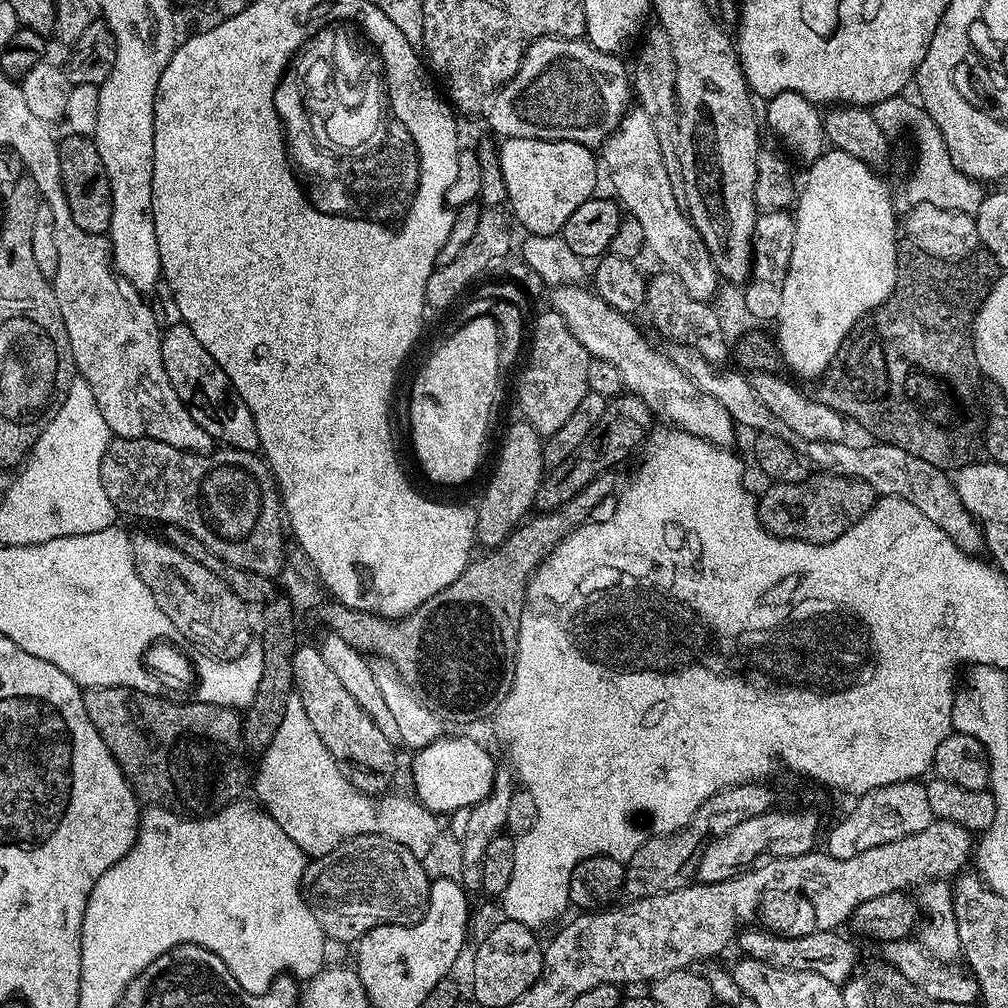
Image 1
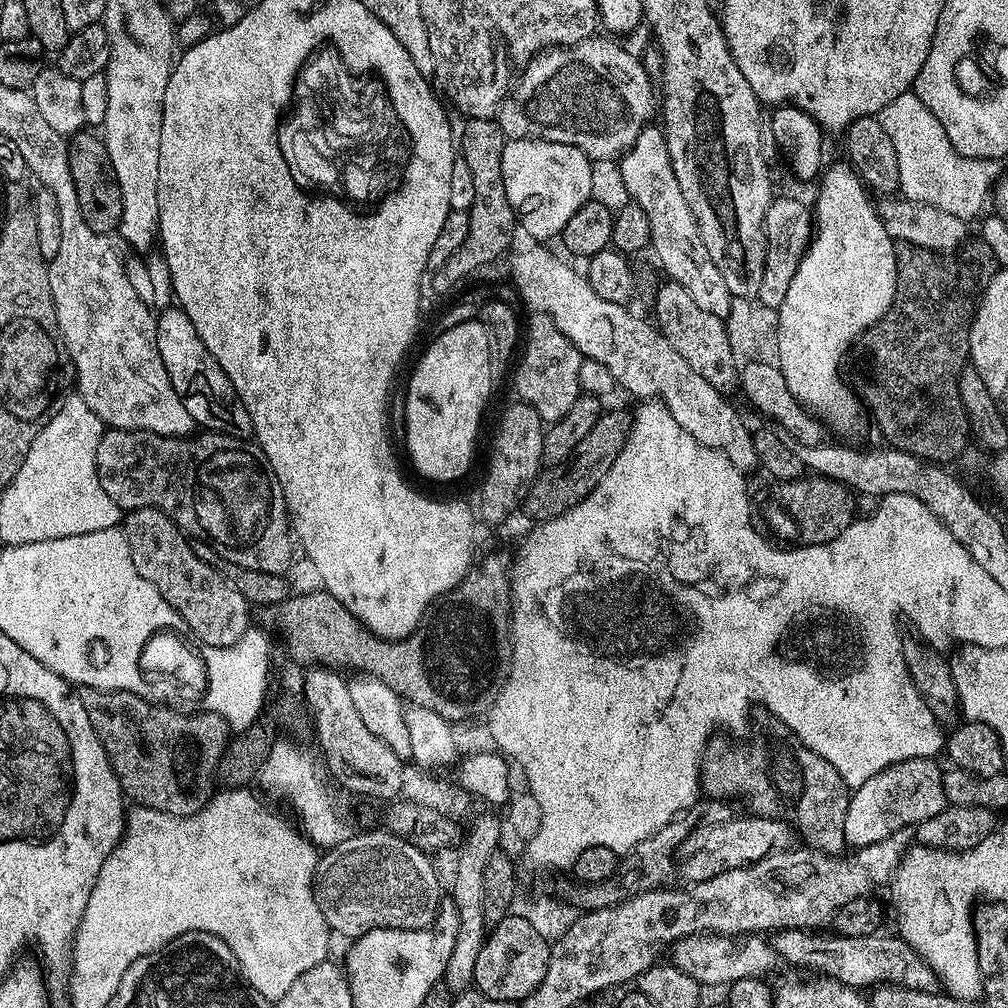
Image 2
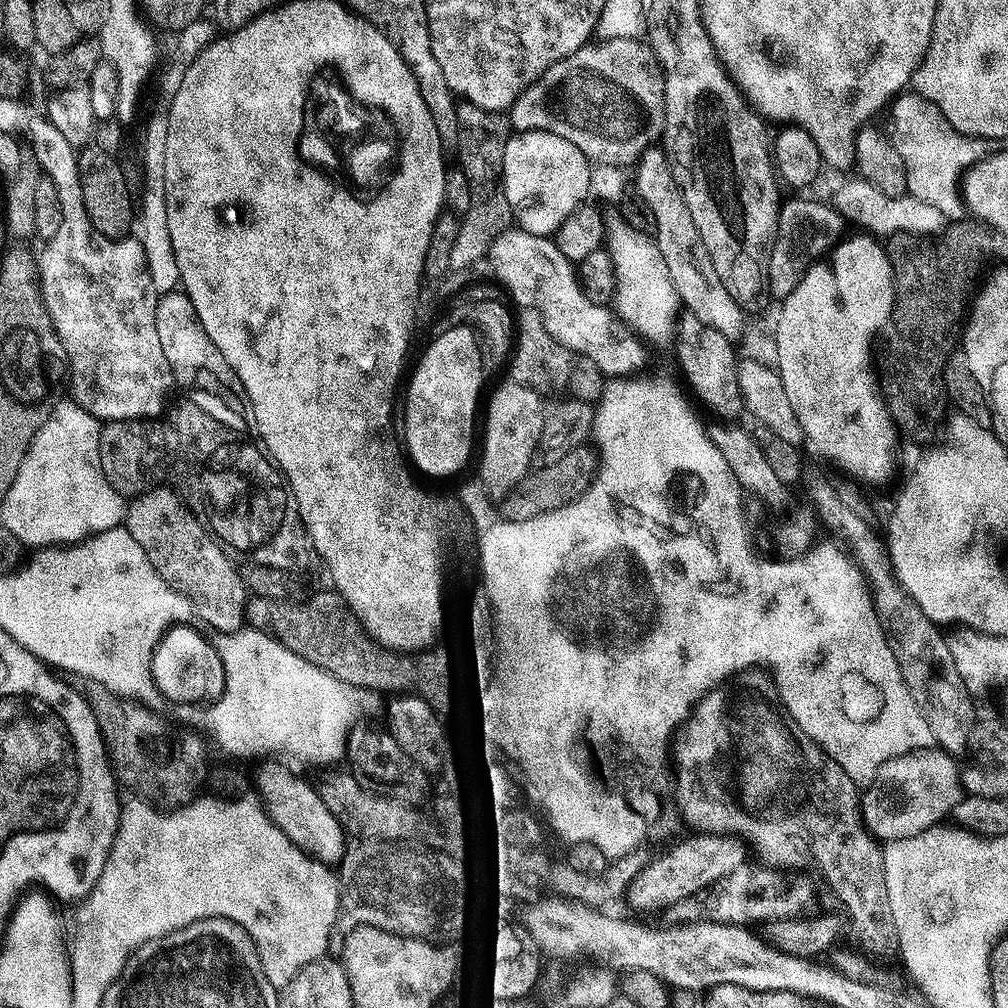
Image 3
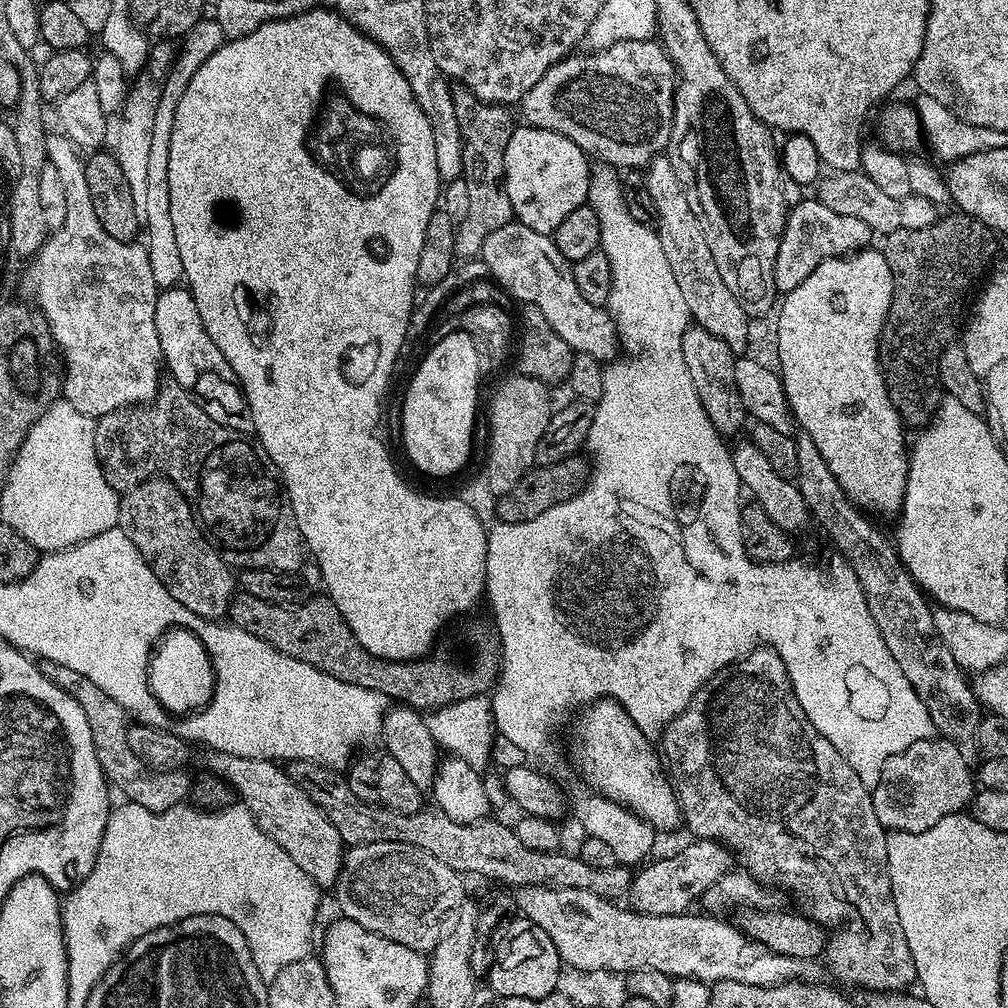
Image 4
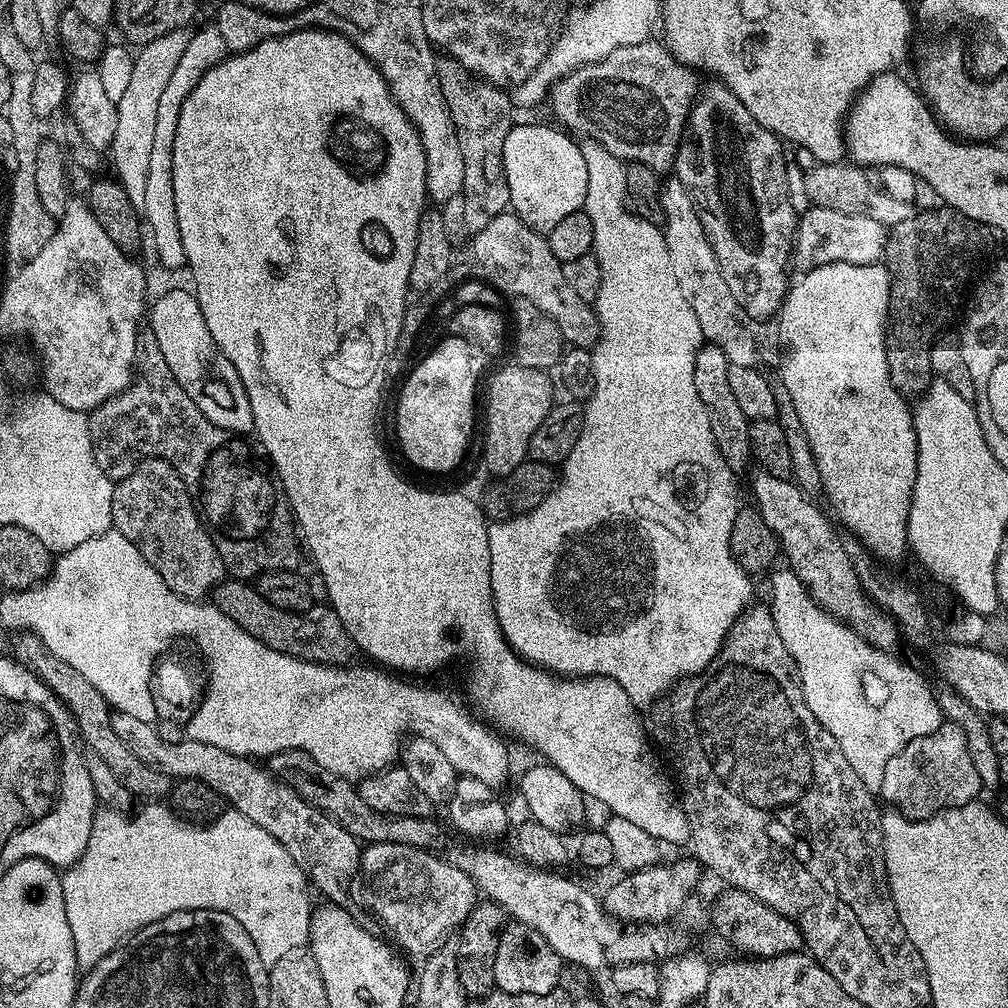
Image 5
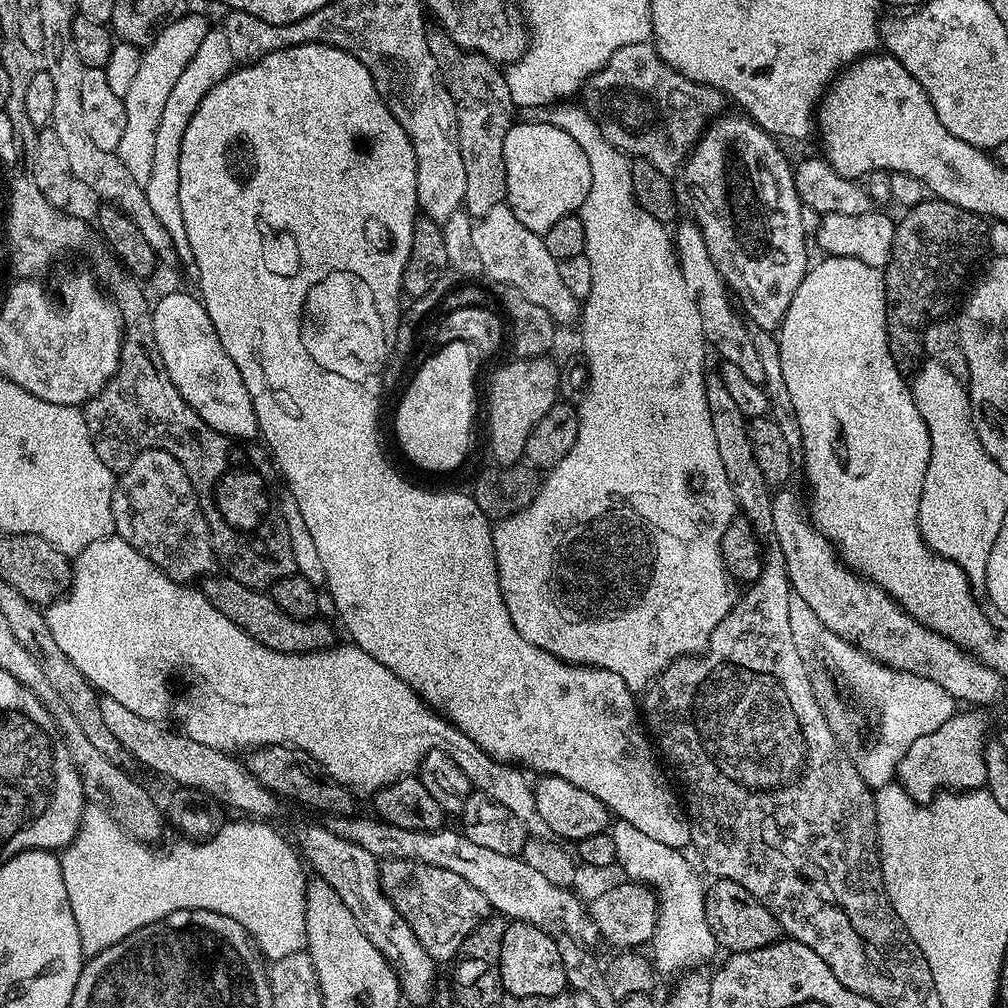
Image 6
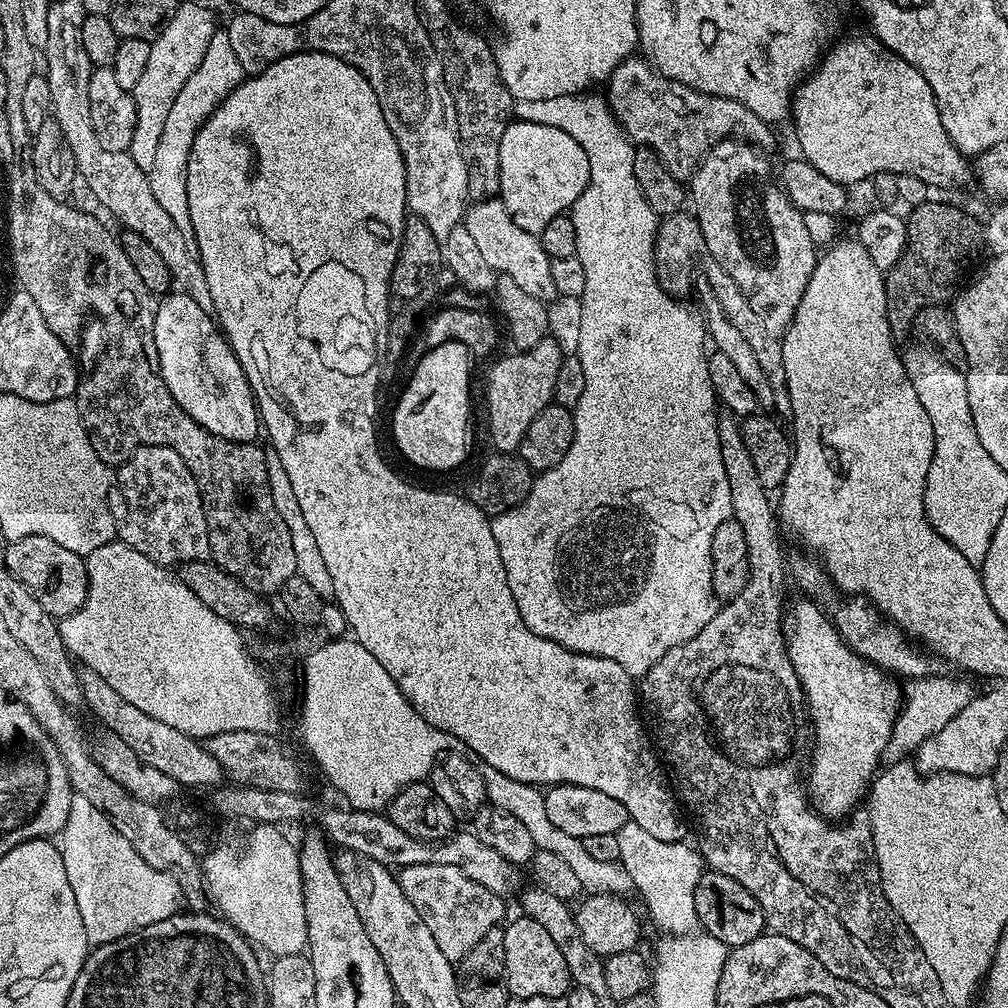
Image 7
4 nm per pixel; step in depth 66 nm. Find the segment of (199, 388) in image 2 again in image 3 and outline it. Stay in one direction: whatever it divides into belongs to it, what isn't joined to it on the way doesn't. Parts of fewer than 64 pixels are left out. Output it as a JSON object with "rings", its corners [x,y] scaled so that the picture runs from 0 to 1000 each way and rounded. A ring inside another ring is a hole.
{"rings":[[[183,289],[165,290],[156,297],[155,322],[157,323],[157,335],[161,339],[161,351],[165,351],[165,359],[171,368],[171,376],[178,384],[180,381],[187,388],[186,400],[196,403],[196,407],[208,411],[208,415],[228,423],[228,427],[245,430],[251,424],[248,403],[242,395],[241,388],[229,389],[230,381],[232,385],[235,380],[232,367],[228,367],[224,355],[216,351],[216,343],[208,339],[208,331],[200,327],[200,319],[196,319],[196,312],[192,312],[192,300],[188,300],[188,296]]]}

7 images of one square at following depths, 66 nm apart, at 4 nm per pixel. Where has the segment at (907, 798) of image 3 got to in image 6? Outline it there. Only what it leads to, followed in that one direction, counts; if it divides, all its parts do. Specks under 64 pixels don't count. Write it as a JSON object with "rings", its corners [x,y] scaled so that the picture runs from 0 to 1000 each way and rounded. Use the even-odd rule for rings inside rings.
{"rings":[[[952,704],[931,724],[911,732],[899,744],[891,763],[891,777],[909,793],[910,798],[920,798],[926,790],[938,784],[972,784],[980,777],[976,729],[980,718],[968,704]]]}

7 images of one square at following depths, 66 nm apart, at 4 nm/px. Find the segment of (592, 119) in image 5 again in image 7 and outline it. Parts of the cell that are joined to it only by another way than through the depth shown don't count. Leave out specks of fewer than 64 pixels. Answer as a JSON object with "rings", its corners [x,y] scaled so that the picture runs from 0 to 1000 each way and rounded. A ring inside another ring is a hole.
{"rings":[[[628,54],[622,60],[618,60],[603,76],[601,86],[603,86],[603,91],[601,90],[603,105],[610,113],[615,127],[623,138],[627,140],[628,144],[649,149],[649,153],[653,153],[653,157],[657,157],[661,169],[665,169],[665,173],[669,173],[671,178],[676,181],[686,180],[687,172],[694,164],[694,160],[712,141],[723,137],[740,139],[755,149],[763,149],[762,147],[766,147],[770,143],[770,135],[766,132],[769,131],[767,124],[752,117],[752,113],[748,113],[748,109],[740,109],[740,105],[736,105],[736,101],[689,91],[688,87],[677,81],[669,81],[665,77],[661,77],[634,55]]]}

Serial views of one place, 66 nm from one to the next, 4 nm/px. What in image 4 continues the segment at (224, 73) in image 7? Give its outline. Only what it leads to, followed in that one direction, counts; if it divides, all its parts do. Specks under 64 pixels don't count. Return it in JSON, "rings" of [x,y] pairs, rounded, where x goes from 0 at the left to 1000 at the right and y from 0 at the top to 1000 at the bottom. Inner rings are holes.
{"rings":[[[199,18],[178,41],[172,65],[164,77],[153,112],[149,158],[146,165],[146,199],[143,202],[146,217],[142,229],[147,231],[145,245],[149,256],[149,268],[153,268],[153,280],[159,288],[174,286],[183,278],[181,251],[178,250],[177,240],[173,237],[173,223],[169,217],[169,181],[165,169],[165,161],[169,161],[169,133],[173,129],[173,109],[177,109],[177,100],[180,99],[181,93],[185,93],[185,85],[188,85],[188,77],[192,77],[196,65],[200,65],[200,62],[204,62],[204,58],[208,58],[208,54],[212,54],[212,50],[216,50],[223,42],[220,26],[216,26],[212,18]]]}

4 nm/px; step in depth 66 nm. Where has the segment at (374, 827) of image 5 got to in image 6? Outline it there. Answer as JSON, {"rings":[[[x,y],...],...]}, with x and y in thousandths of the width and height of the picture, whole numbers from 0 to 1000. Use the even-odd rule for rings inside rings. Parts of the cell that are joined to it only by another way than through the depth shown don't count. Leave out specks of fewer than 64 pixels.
{"rings":[[[269,738],[251,742],[245,750],[244,757],[248,768],[252,768],[252,772],[256,772],[256,776],[274,787],[275,791],[283,795],[295,794],[306,802],[314,802],[320,808],[345,808],[350,805],[350,787],[334,776],[326,766],[321,765],[321,761],[304,744],[290,738]]]}

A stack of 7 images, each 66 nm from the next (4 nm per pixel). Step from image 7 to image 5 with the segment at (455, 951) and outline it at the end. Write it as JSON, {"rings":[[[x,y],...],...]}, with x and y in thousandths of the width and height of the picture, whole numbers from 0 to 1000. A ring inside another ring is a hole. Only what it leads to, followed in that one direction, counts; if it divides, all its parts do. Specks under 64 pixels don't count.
{"rings":[[[366,837],[357,846],[357,869],[359,870],[359,877],[361,873],[362,883],[365,884],[365,897],[369,900],[370,907],[389,924],[390,930],[388,929],[388,932],[392,934],[398,941],[401,939],[402,942],[400,941],[400,943],[404,945],[406,949],[409,947],[417,948],[416,950],[424,950],[427,946],[434,944],[436,940],[441,939],[441,938],[445,936],[444,928],[446,928],[451,921],[453,921],[453,923],[459,922],[462,911],[467,907],[469,901],[471,901],[474,896],[473,876],[456,863],[454,859],[448,857],[447,852],[440,850],[439,853],[438,850],[432,849],[433,847],[432,844],[412,841],[406,837]]]}

